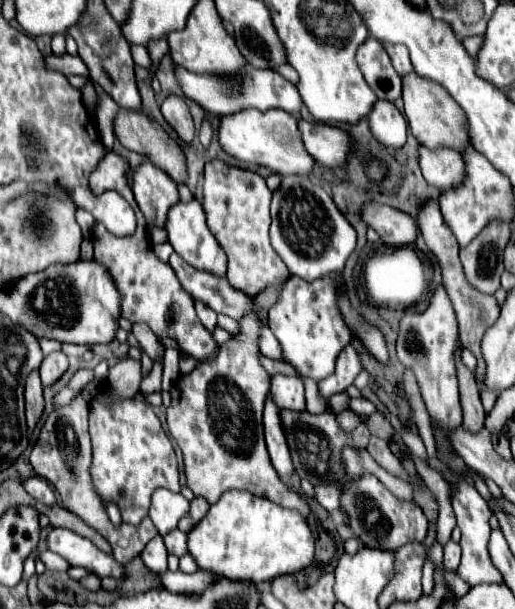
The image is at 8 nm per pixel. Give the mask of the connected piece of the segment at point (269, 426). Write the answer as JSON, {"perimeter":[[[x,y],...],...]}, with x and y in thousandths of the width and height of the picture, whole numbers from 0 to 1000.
{"perimeter":[[[518,655],[515,662],[515,678],[511,678],[511,698],[515,698],[515,724],[518,724],[518,741],[526,750],[526,760],[546,783],[546,790],[557,790],[569,780],[569,760],[561,747],[561,734],[546,704],[542,691],[542,672],[538,665]]]}

